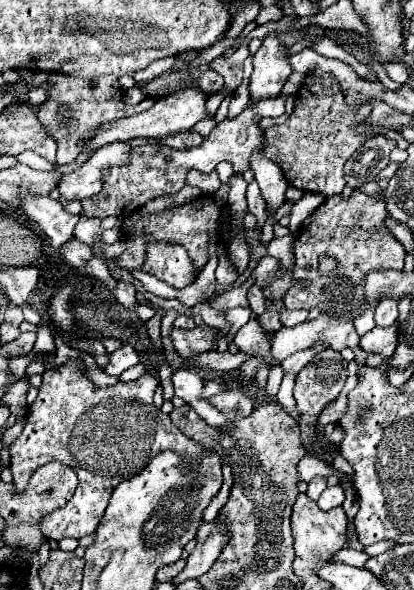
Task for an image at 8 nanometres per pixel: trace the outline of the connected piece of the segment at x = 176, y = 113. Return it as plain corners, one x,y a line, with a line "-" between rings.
185,88
185,90
177,90
173,94
167,94
163,98
159,98
149,110
133,114
129,118
121,118
119,122
111,122
111,126
101,126
99,130
95,130
95,142
87,142
85,148
93,148
99,150
105,144
113,144
113,142
127,142
131,138
159,138
159,136
167,136
167,134
175,134
175,132
183,132
189,130
193,124
197,124
199,120
209,118
207,110
205,110
205,102
207,102
209,94
201,92
201,90
193,90
193,88

